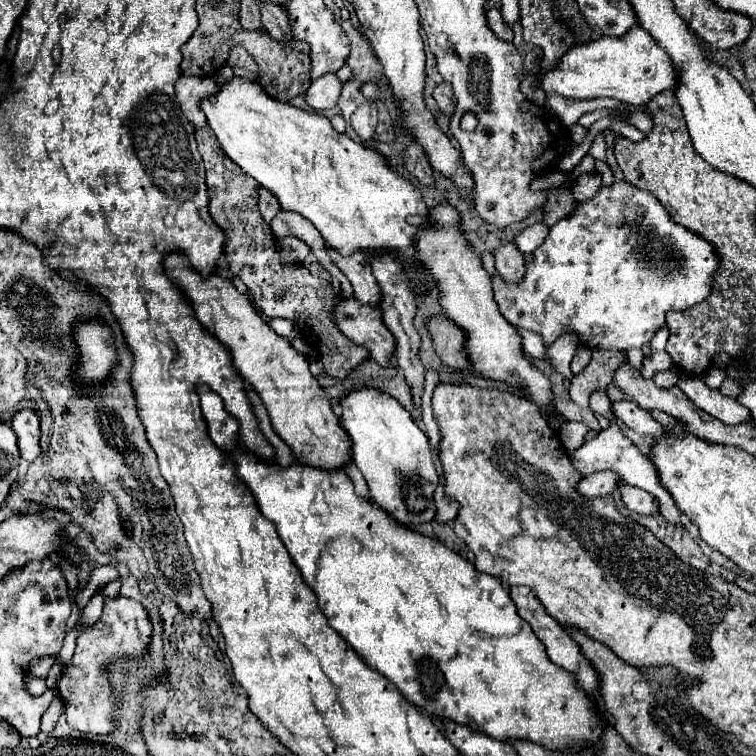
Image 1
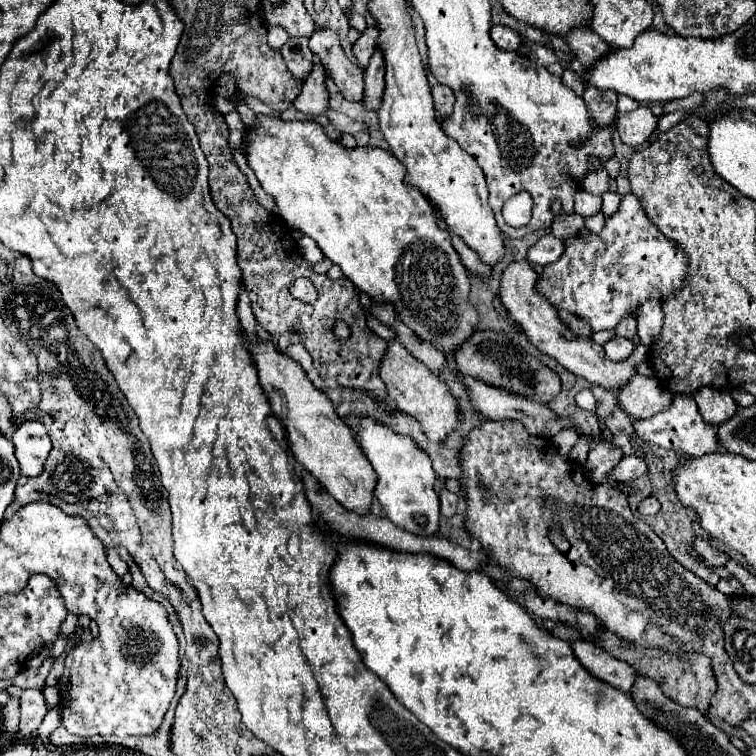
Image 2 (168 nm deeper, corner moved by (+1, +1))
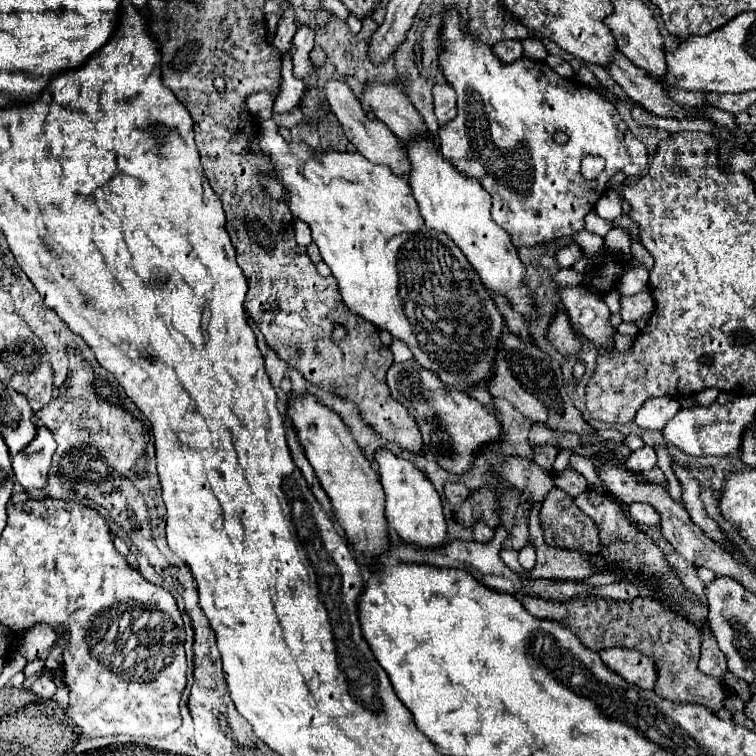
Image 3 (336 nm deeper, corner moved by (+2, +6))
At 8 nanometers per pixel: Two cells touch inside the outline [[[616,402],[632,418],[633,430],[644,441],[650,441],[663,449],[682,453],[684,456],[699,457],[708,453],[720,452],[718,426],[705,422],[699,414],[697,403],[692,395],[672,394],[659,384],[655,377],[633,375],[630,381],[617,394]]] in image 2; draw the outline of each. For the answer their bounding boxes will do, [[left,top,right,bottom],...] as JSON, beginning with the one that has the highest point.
[[616,375,672,418],[632,395,720,457]]

